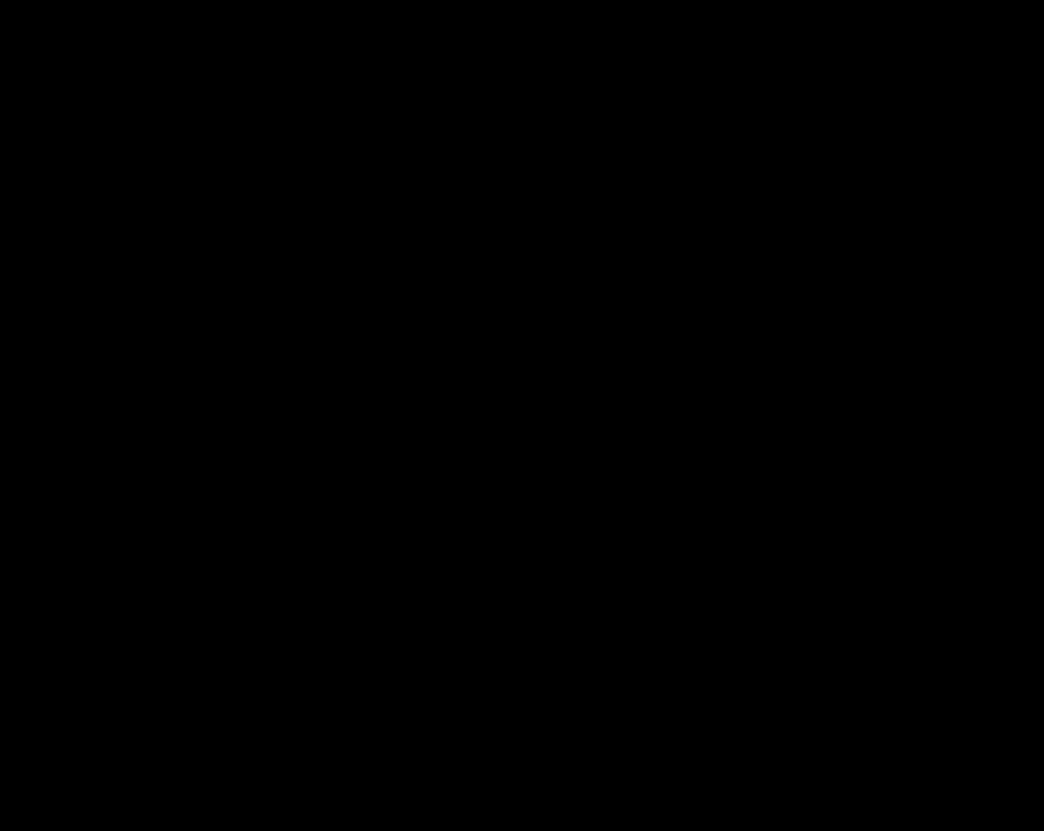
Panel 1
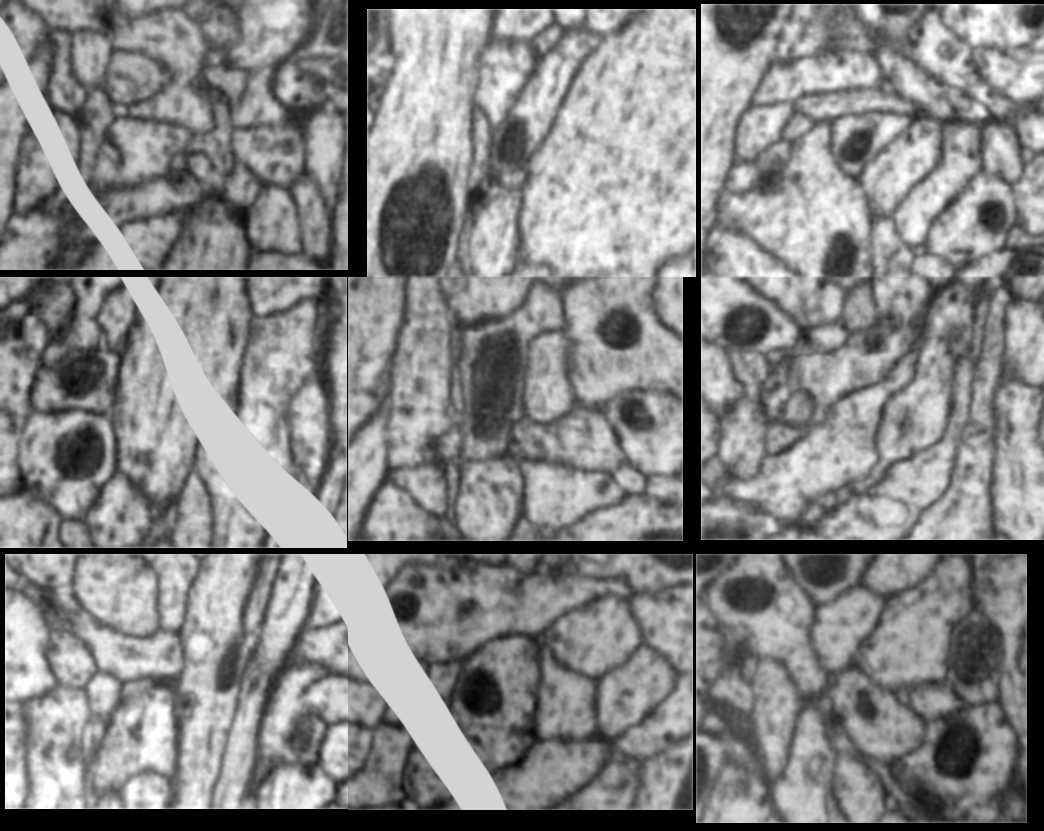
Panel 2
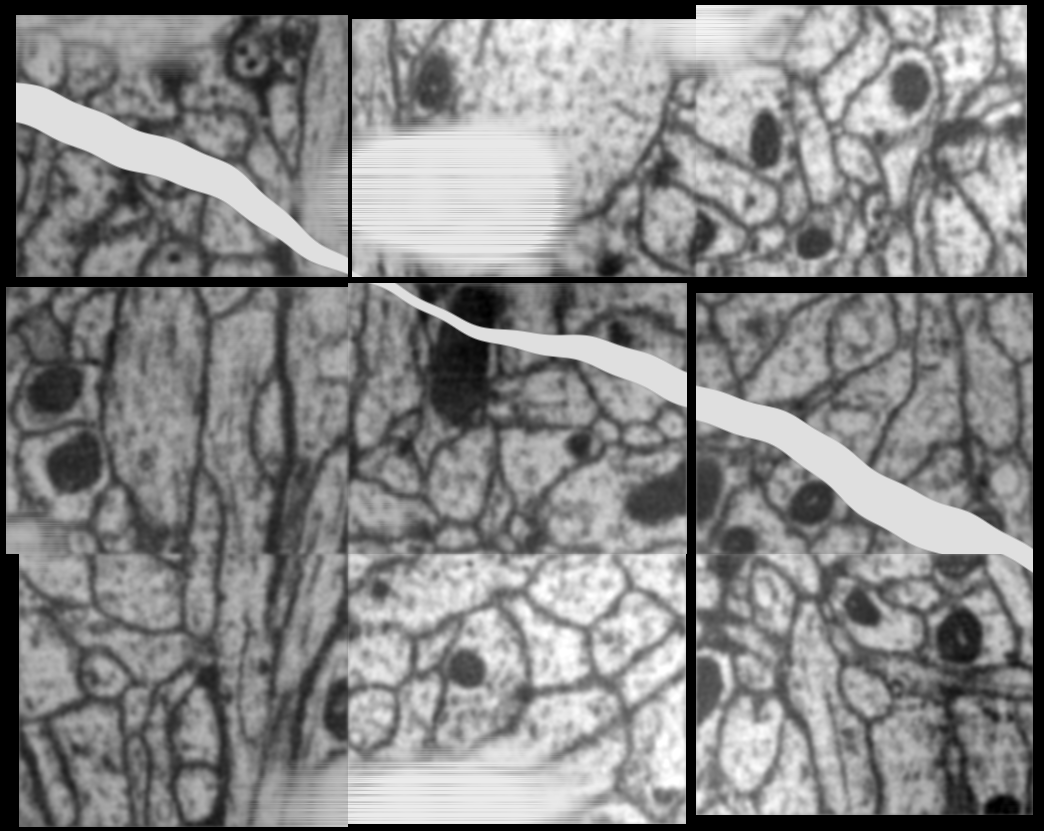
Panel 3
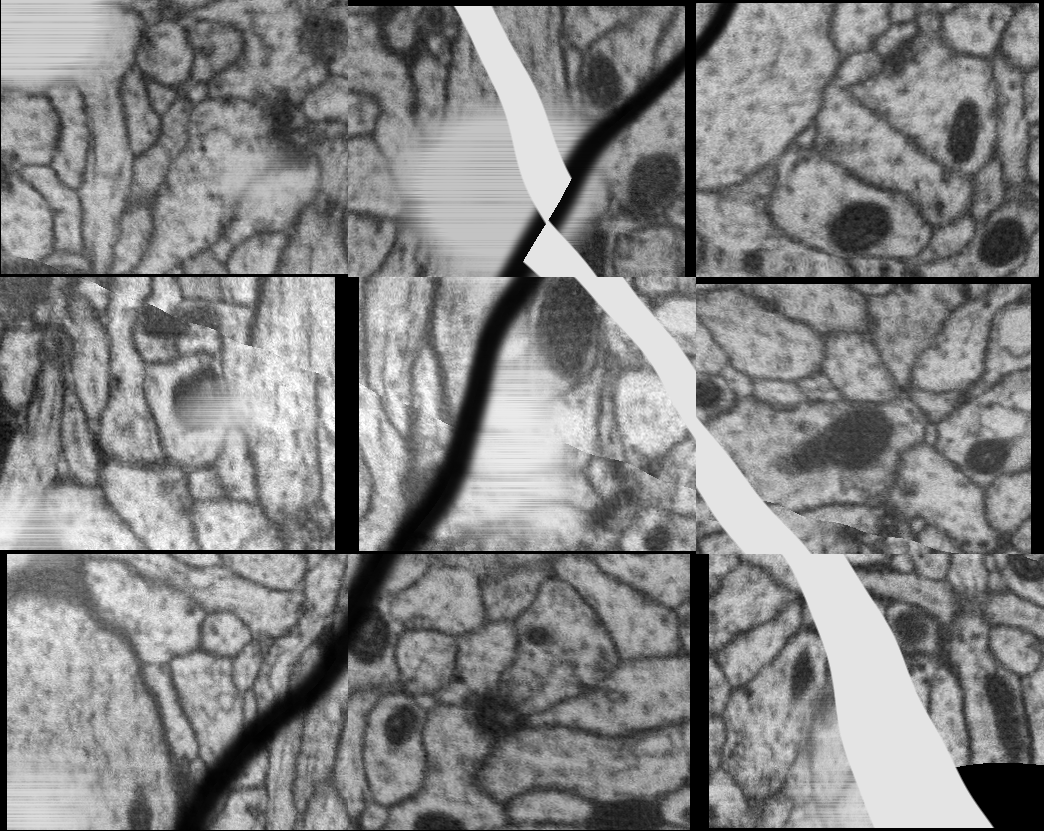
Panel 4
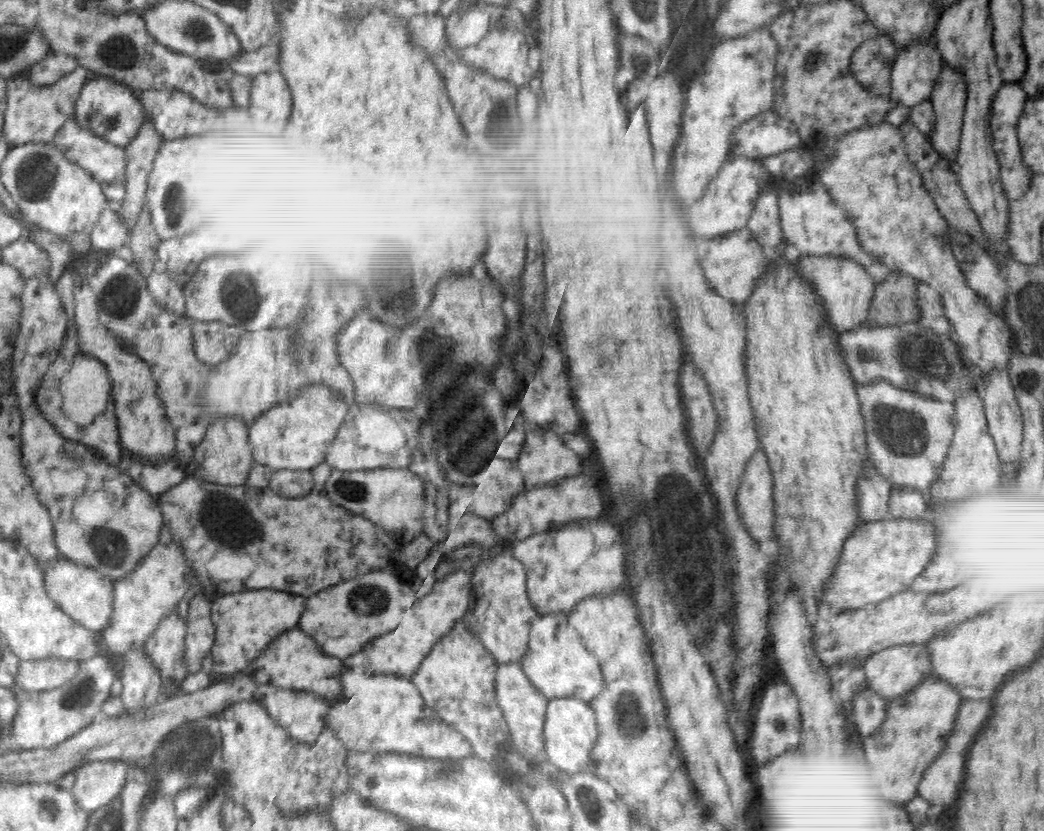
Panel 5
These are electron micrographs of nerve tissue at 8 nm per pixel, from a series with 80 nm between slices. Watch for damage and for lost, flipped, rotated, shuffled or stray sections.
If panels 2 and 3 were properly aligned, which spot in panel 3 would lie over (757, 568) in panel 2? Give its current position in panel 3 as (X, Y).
(740, 511)

